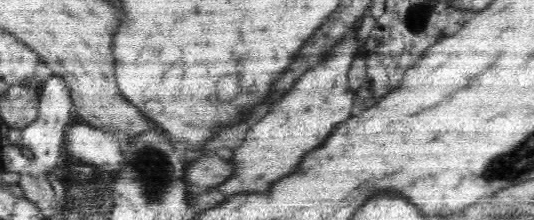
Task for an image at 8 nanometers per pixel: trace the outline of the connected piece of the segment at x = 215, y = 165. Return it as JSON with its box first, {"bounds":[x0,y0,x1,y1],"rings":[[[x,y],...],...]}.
{"bounds":[185,155,233,195],"rings":[[[217,155],[200,157],[185,169],[185,182],[189,184],[189,193],[201,195],[207,189],[218,187],[233,175],[233,161]]]}

